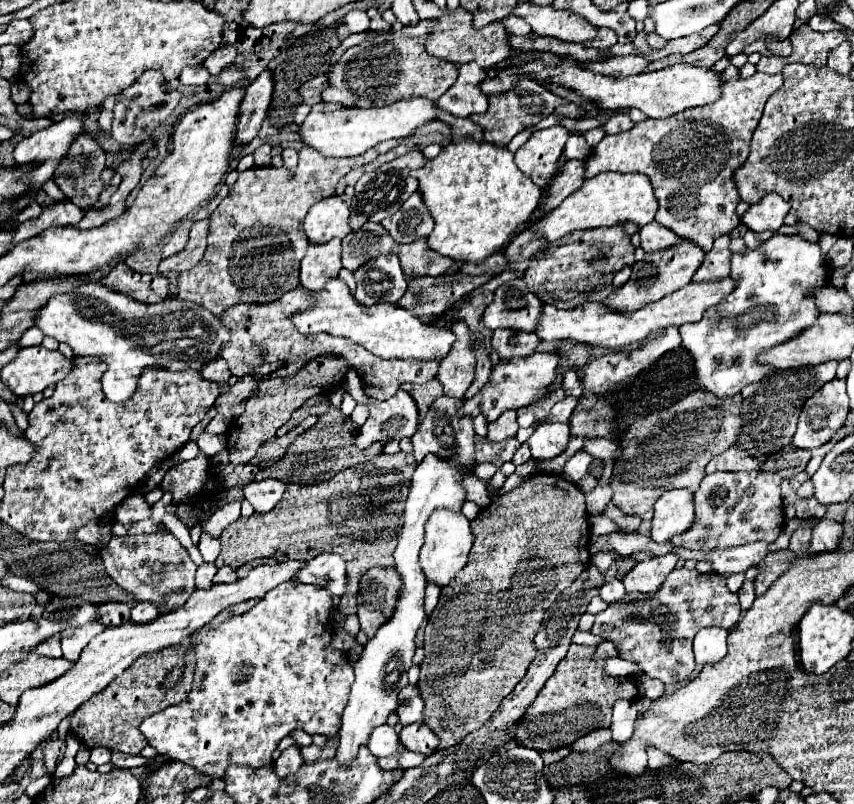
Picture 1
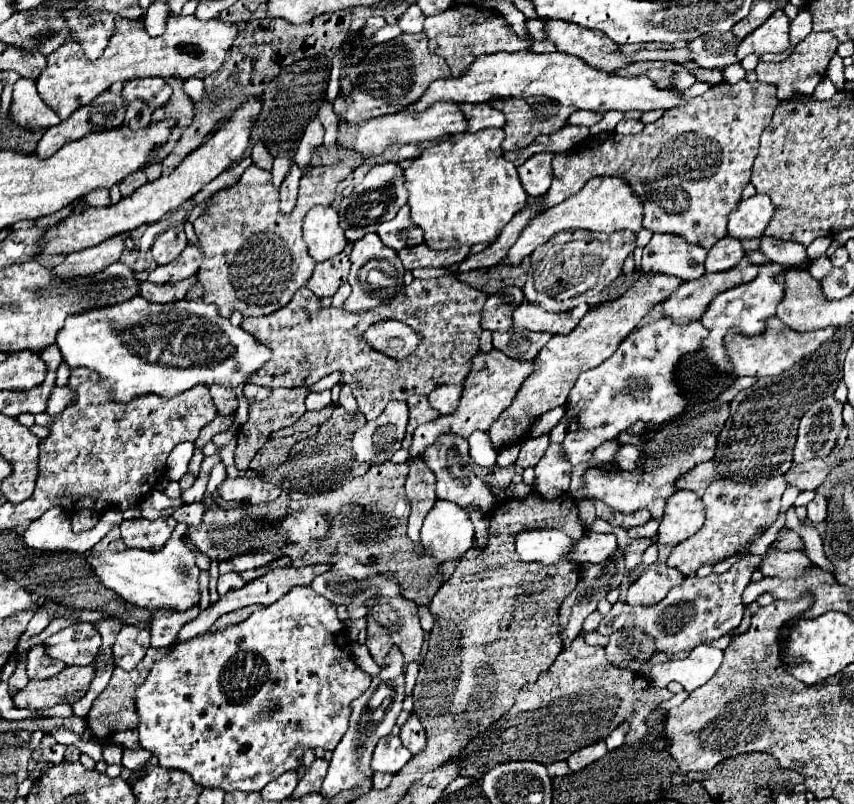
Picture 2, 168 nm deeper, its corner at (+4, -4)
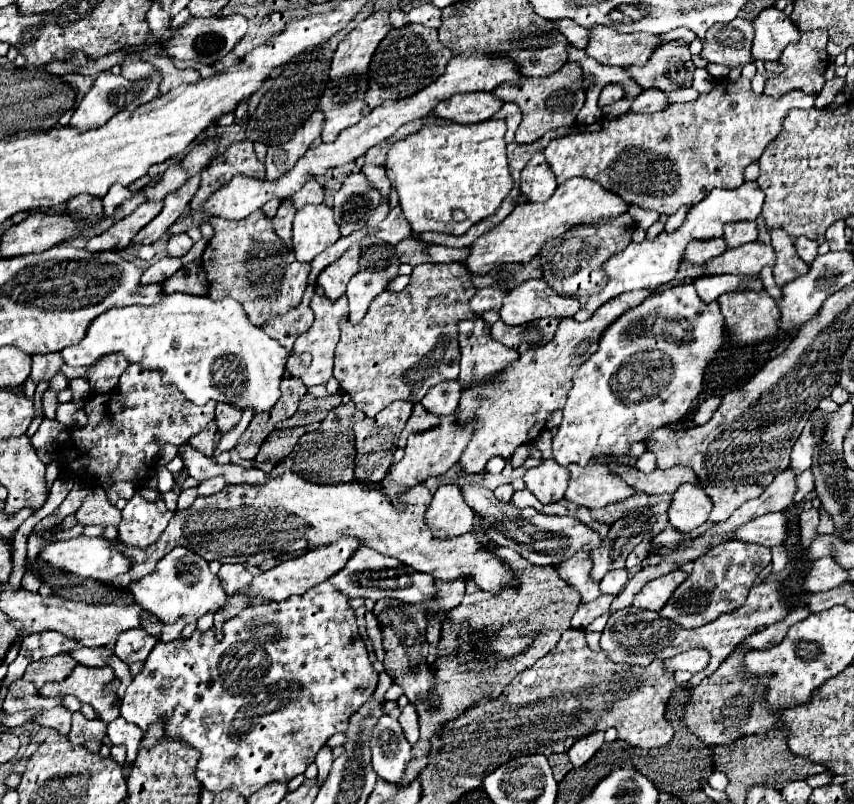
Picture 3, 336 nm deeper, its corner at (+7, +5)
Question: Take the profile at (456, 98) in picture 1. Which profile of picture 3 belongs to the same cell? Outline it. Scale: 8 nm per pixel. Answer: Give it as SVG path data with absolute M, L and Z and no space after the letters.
M505 103L503 107L501 107L501 111L497 111L495 113L495 119L503 119L503 121L507 121L507 133L505 133L505 139L507 139L507 143L511 143L513 141L513 137L515 137L515 131L517 131L517 127L519 127L519 123L521 123L521 109L515 105L515 103Z

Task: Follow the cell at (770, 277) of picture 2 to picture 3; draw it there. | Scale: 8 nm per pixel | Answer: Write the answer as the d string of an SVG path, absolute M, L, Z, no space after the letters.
M701 275L693 281L699 297L705 303L713 303L719 299L719 295L735 289L751 289L751 291L763 291L763 283L759 277L751 281L739 281L735 275Z

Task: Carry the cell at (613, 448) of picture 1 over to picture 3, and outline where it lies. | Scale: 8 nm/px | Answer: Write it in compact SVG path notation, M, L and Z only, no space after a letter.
M647 451L645 455L641 455L639 459L637 459L637 465L635 465L639 471L643 471L643 473L651 473L653 469L657 469L657 459L655 459L655 455L651 453L651 451Z

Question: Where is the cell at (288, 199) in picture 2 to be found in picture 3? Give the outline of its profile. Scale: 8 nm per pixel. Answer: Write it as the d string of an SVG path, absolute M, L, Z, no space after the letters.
M285 199L277 211L277 215L273 217L273 229L279 235L279 239L291 247L291 221L295 217L295 207L289 203L289 199Z

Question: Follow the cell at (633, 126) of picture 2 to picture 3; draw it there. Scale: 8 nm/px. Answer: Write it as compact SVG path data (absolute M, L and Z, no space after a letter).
M647 89L647 91L643 91L633 101L631 111L637 111L637 113L655 113L655 111L663 111L665 107L669 107L667 95L663 91L657 91L657 89Z

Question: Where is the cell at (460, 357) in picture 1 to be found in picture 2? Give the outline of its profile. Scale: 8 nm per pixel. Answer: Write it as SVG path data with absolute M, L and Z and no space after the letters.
M444 384L436 390L430 392L428 400L430 404L440 412L440 414L452 414L458 408L462 396L462 386L452 386L452 384Z

